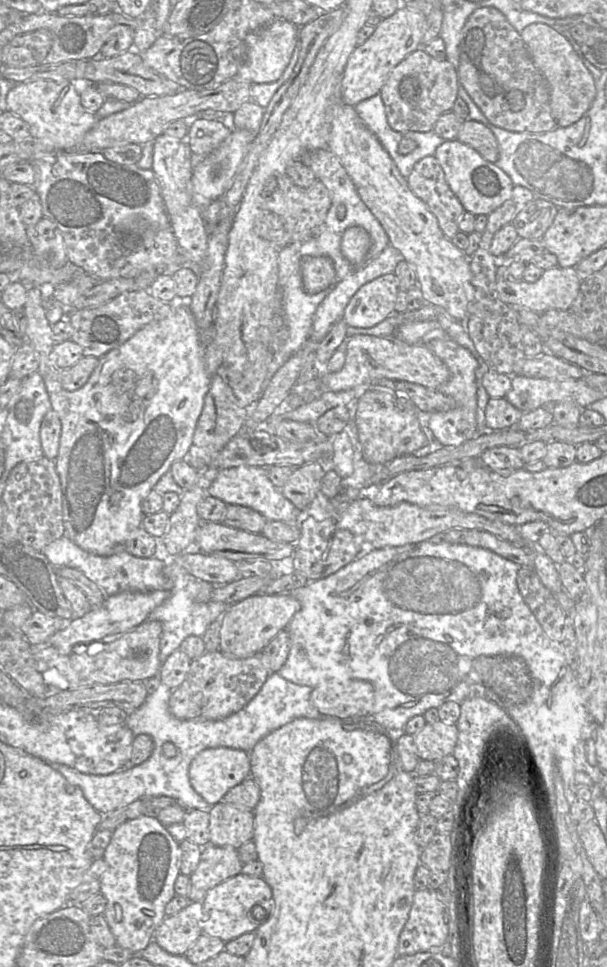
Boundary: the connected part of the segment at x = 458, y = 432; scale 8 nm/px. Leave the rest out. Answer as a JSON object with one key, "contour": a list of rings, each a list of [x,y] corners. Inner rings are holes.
{"contour":[[[451,338],[433,339],[424,344],[434,355],[436,355],[447,366],[449,379],[441,384],[437,390],[445,395],[451,396],[456,401],[456,407],[444,412],[429,413],[428,427],[435,439],[442,446],[459,446],[478,434],[476,421],[477,409],[477,383],[475,372],[478,361],[465,347],[459,345]]]}

